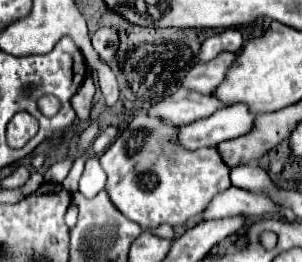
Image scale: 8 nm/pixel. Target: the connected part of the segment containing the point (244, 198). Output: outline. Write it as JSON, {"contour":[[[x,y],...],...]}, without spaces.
{"contour":[[[229,187],[227,191],[221,191],[211,199],[207,205],[207,211],[203,211],[203,221],[211,219],[223,219],[223,217],[235,217],[235,215],[275,215],[281,207],[275,203],[269,195],[255,195],[253,191],[243,191],[239,187]]]}

